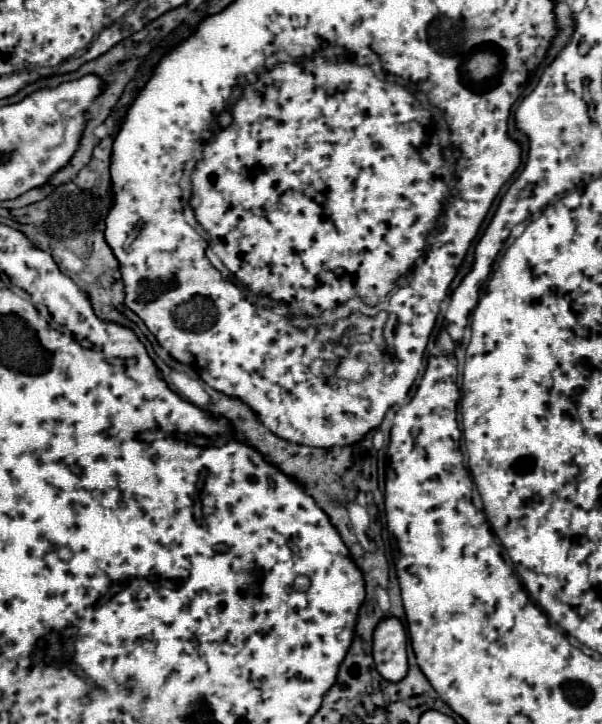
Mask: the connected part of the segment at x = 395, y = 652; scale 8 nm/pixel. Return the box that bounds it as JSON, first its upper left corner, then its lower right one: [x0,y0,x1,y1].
[373,617,407,681]

